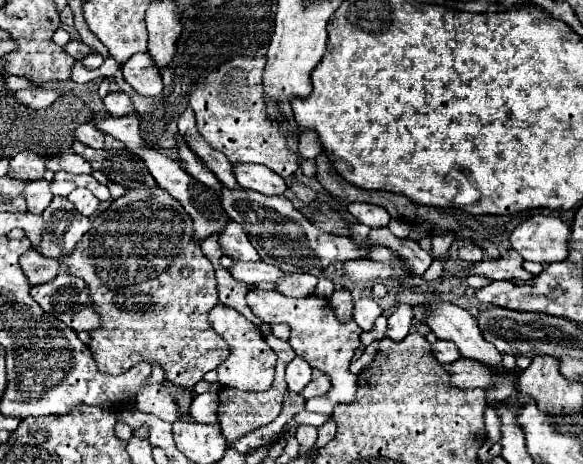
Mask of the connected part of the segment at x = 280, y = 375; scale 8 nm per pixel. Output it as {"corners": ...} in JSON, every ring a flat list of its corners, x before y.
{"corners":[[268,335,266,337,266,343,270,349,274,349,274,353,278,355,278,363,276,363,276,379,272,383,272,387,268,391,262,391,262,393,250,393,250,391,238,391,238,389,230,389,230,387,222,387,218,397,220,397,220,409,218,409,218,421,220,421,220,427,222,427,222,433,224,437,234,443,238,439,242,439,244,435,260,429,262,425,268,425,272,423,280,411,282,411,282,403,284,403,284,393,288,391,288,385,284,381,284,369,286,365,296,357,294,349,288,345,288,341,282,341,274,335]]}

